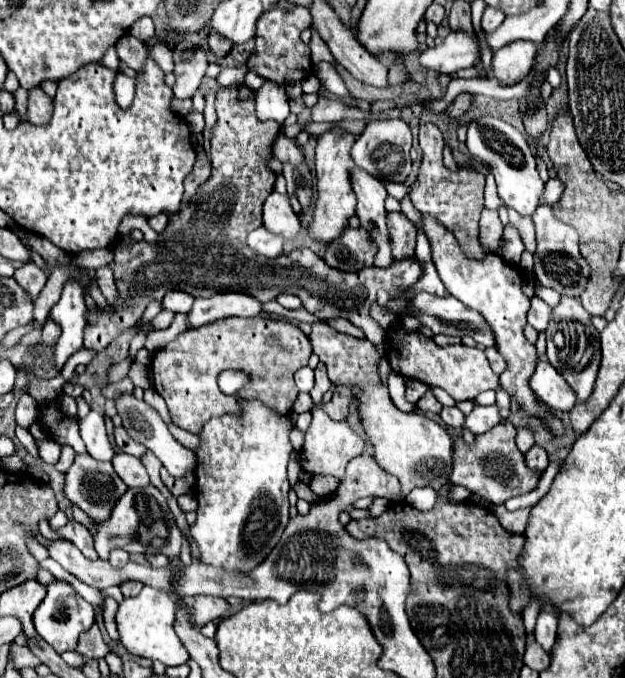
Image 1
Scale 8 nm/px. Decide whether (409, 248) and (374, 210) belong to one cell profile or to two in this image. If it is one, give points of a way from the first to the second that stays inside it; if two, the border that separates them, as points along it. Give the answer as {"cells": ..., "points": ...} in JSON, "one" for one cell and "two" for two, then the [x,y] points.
{"cells":"two","points":[[388,212],[387,225],[389,226],[389,233],[392,237],[393,257],[396,258],[396,260]]}

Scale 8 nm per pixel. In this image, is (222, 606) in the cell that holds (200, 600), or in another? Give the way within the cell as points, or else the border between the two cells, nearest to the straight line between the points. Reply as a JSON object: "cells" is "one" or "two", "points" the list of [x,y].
{"cells":"one","points":[[219,609]]}

